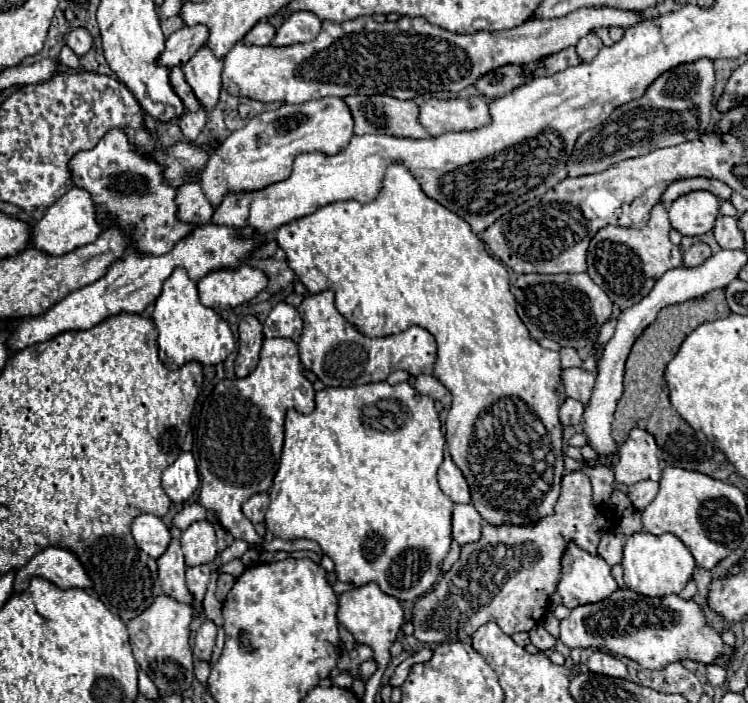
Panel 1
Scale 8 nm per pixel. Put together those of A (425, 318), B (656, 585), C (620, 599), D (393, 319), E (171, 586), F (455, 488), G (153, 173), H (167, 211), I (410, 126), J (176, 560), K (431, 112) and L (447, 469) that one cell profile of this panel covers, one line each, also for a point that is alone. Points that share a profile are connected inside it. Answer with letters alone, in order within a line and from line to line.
A D
B
C
E J
F L
G H
I
K

